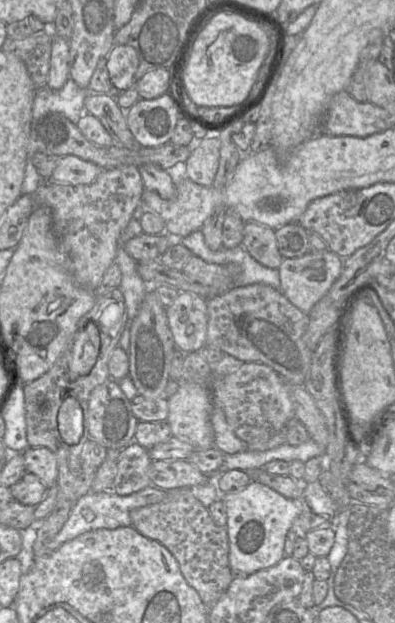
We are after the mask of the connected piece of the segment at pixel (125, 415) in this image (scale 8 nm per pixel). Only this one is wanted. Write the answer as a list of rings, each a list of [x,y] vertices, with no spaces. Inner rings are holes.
[[[110,378],[96,386],[90,393],[88,408],[83,412],[84,427],[89,429],[89,434],[95,441],[105,446],[107,449],[122,450],[130,444],[135,443],[134,435],[139,420],[133,414],[130,400],[121,390],[116,380]]]

